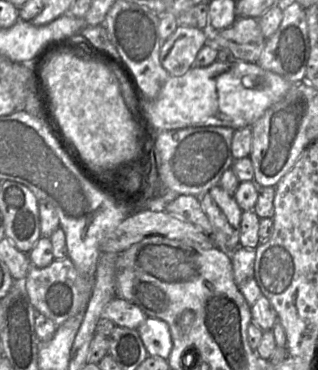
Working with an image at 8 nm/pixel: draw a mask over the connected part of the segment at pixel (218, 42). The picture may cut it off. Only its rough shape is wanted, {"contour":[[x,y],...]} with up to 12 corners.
{"contour":[[258,19],[208,30],[207,43],[257,63],[266,40]]}

